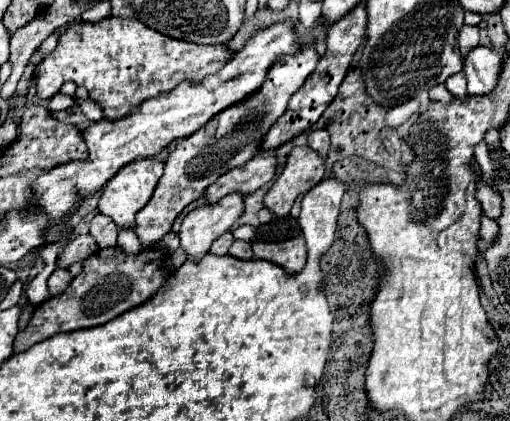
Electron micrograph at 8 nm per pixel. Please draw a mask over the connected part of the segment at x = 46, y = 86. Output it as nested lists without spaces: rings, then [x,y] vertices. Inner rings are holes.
[[[108,16],[96,24],[76,20],[58,38],[58,46],[40,62],[36,70],[36,94],[50,100],[64,82],[84,86],[92,100],[100,102],[108,119],[125,116],[148,98],[156,98],[176,88],[184,80],[200,80],[218,72],[230,60],[226,44],[202,46],[168,38],[140,20]]]

